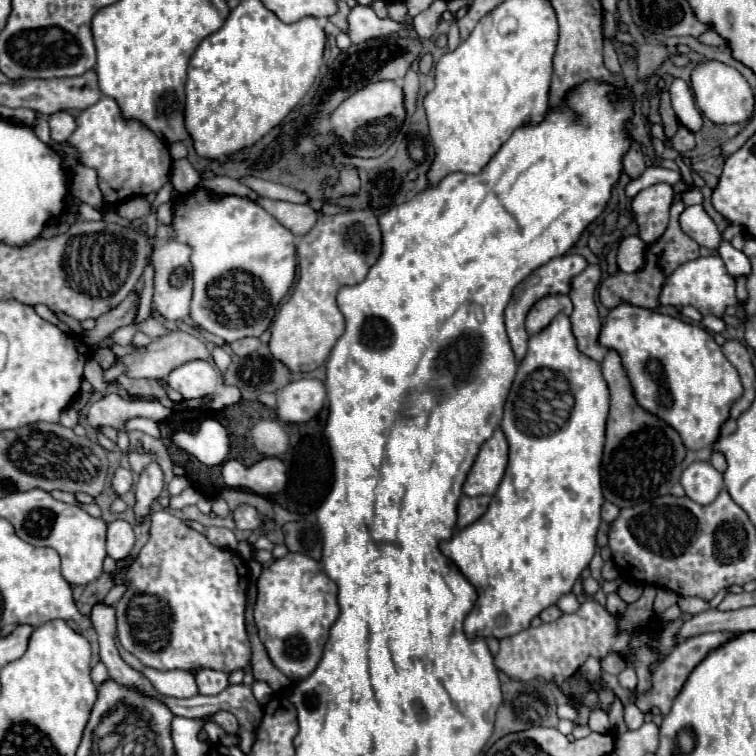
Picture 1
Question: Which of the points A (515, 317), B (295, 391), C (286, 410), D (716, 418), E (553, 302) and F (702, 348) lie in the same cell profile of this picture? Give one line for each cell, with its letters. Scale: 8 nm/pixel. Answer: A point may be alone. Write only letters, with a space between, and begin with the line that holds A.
A
B C
D F
E

